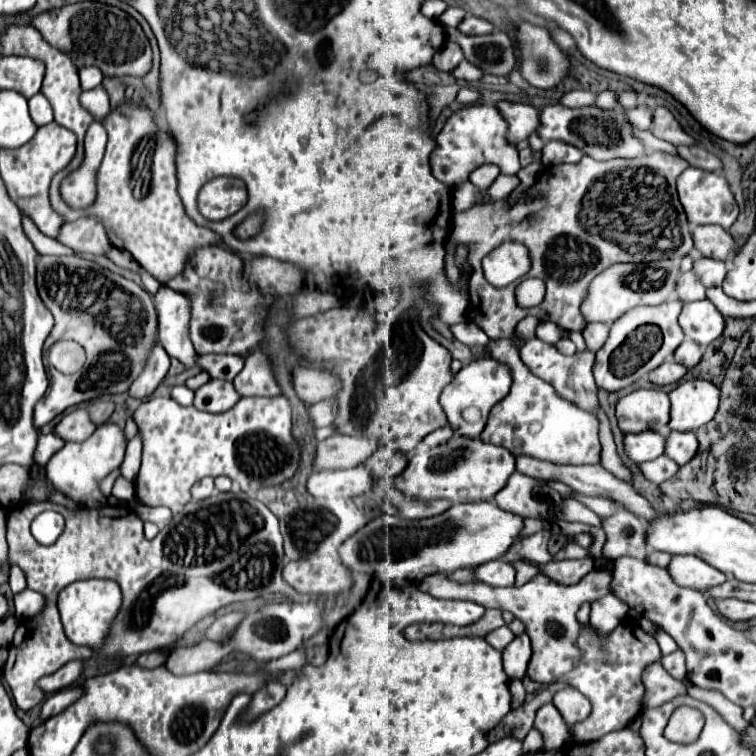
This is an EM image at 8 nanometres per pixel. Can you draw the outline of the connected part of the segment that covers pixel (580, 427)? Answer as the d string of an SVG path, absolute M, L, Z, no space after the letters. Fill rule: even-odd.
M512 339L489 340L491 356L512 369L512 389L510 393L490 411L488 423L480 435L482 441L506 447L512 455L528 455L552 463L586 465L600 461L600 441L598 441L598 419L596 415L582 411L570 401L560 399L554 389L540 381L530 369L520 361L518 349Z

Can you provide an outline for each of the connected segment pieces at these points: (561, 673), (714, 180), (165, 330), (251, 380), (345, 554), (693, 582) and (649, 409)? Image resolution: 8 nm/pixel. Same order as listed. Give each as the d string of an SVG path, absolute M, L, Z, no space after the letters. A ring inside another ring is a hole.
M592 569L586 573L578 583L574 585L560 585L552 581L546 575L536 575L522 587L504 587L502 589L502 609L510 611L516 619L520 619L526 625L526 633L530 629L530 641L532 641L532 665L528 663L526 675L532 681L538 683L554 683L564 681L572 687L576 687L580 693L584 693L592 701L592 713L590 719L578 723L576 727L570 727L570 733L576 741L596 741L604 737L606 733L614 729L624 729L630 719L634 719L642 709L642 697L644 697L644 685L642 685L642 671L648 663L662 657L660 647L656 639L636 625L620 625L616 627L606 639L600 639L592 627L580 627L576 621L576 613L582 607L582 603L594 603L594 599L600 599L610 593L610 581L612 573L608 569Z
M688 167L680 177L678 177L678 197L680 203L688 215L688 223L692 227L698 225L720 225L724 229L732 227L732 223L738 217L738 203L728 187L728 181L722 175L708 173L702 169Z
M160 287L156 293L156 311L158 311L158 335L162 347L170 357L182 361L184 367L196 365L196 351L190 343L188 323L190 323L190 303L188 295L180 295L170 287Z
M260 349L246 355L244 369L236 375L234 387L242 397L252 397L252 395L274 397L274 395L280 395L280 387L274 381L270 361Z
M494 501L452 505L448 511L428 519L402 519L396 515L380 515L346 539L340 547L342 563L352 571L380 575L388 571L392 581L424 579L434 573L452 573L464 567L500 559L516 541L524 527L524 519L516 513L500 509Z
M674 555L668 565L668 573L682 587L692 587L700 591L720 585L728 579L722 571L716 571L712 565L696 555Z
M638 389L622 397L616 405L618 427L622 433L656 431L666 435L670 421L670 399L660 389Z

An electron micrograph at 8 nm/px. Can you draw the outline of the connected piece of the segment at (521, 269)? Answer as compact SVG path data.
M504 241L490 253L490 257L500 257L500 287L524 277L532 267L528 247L516 241Z

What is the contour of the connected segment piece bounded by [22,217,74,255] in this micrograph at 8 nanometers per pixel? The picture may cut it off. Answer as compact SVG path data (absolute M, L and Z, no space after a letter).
M22 217L22 227L24 227L24 233L28 235L28 239L32 241L32 245L36 247L36 251L40 255L74 255L72 249L60 245L58 241L54 239L48 239L44 233L40 233L40 229L28 219L28 217Z

